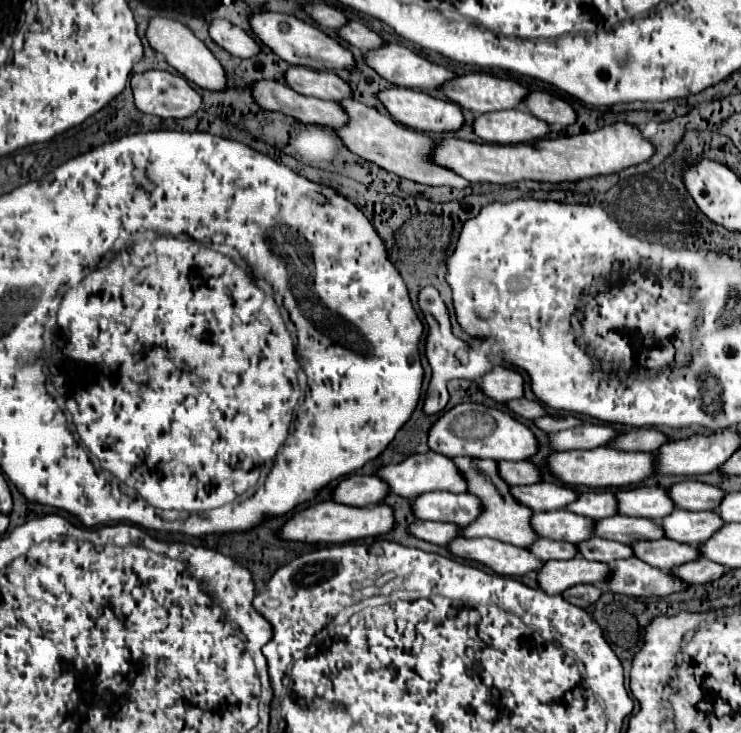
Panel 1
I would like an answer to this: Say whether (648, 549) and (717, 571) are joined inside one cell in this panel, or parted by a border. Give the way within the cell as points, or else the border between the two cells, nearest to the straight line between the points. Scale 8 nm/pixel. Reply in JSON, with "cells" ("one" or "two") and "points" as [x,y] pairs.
{"cells":"two","points":[[669,571],[673,570],[674,568],[680,567],[682,564],[685,564],[686,562],[697,560],[701,557]]}

